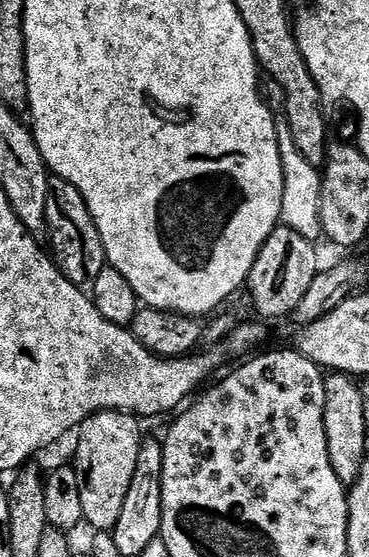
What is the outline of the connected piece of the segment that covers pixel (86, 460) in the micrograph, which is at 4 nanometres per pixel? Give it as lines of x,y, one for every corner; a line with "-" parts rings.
94,412
77,429
75,479
79,483
82,519
99,532
110,533
117,526
137,470
141,435
140,421
130,412

